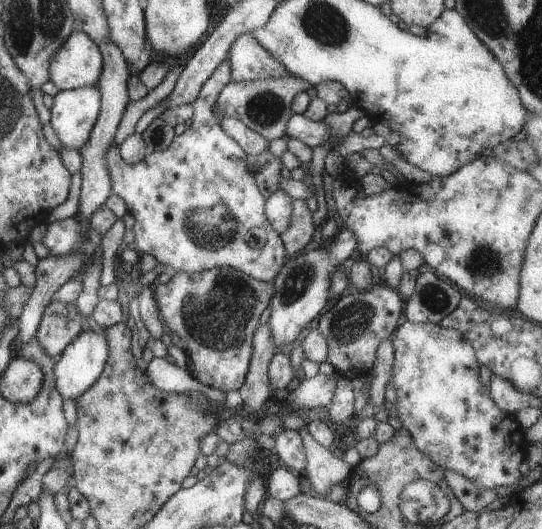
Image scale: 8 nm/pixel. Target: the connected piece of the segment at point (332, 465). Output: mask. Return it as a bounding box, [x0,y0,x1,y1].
[297,426,351,498]

